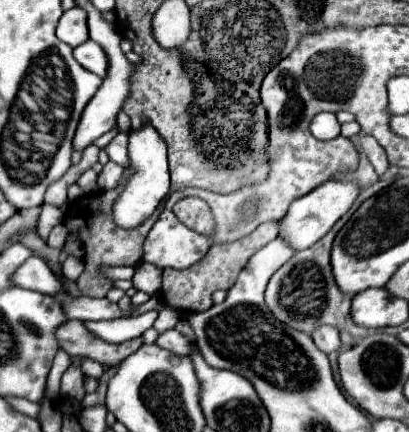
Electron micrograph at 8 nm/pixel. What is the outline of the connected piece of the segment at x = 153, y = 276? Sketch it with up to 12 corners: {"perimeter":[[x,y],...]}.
{"perimeter":[[143,261],[133,275],[137,291],[157,295],[161,273]]}

